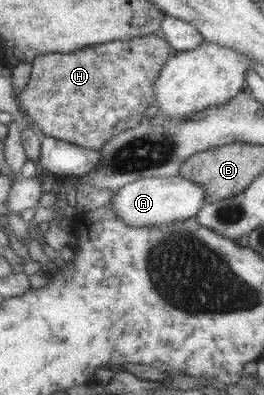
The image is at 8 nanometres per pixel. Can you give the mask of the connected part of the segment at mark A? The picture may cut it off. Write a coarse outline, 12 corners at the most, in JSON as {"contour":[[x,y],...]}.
{"contour":[[176,177],[126,184],[109,205],[132,228],[172,224],[203,205]]}

